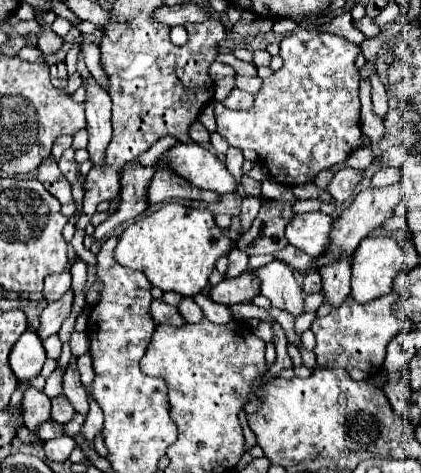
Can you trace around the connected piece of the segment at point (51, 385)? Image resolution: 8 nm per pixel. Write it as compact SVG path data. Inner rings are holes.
M57 365L53 373L46 379L46 385L43 392L50 398L53 399L62 394L62 375Z

